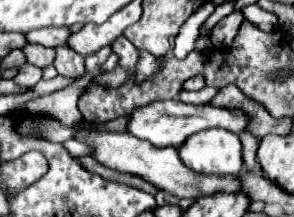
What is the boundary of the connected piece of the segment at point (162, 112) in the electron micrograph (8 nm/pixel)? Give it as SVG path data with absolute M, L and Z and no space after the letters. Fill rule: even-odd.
M166 100L166 102L152 102L146 106L134 108L134 112L128 114L128 122L126 122L126 130L130 134L134 134L142 140L148 140L160 148L164 148L164 146L180 148L188 136L192 136L200 130L206 130L206 128L214 128L214 126L220 126L220 128L226 128L226 130L240 134L246 130L248 120L246 120L246 114L242 114L238 110L214 108L210 104L194 106L194 104L184 104L180 100Z

